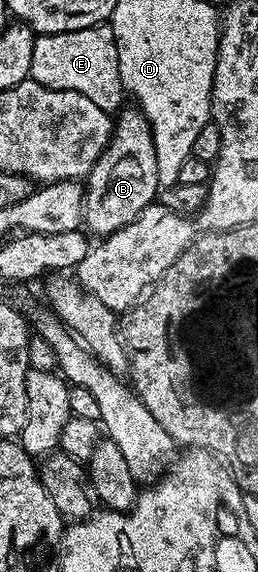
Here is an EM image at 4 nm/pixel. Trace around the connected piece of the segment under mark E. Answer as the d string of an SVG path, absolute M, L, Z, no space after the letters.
M107 22L94 24L85 30L36 35L30 79L53 90L73 90L77 94L85 94L85 98L97 102L97 106L108 114L118 113L125 104L117 46Z

